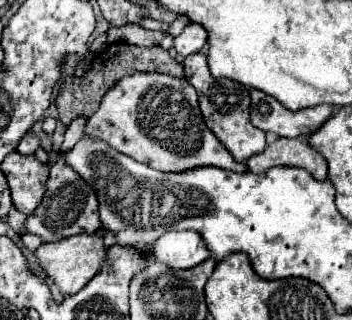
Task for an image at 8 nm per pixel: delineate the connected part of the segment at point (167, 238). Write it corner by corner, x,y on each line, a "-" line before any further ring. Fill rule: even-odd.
168,231
154,243
154,259
170,269
190,269
210,257
196,231

